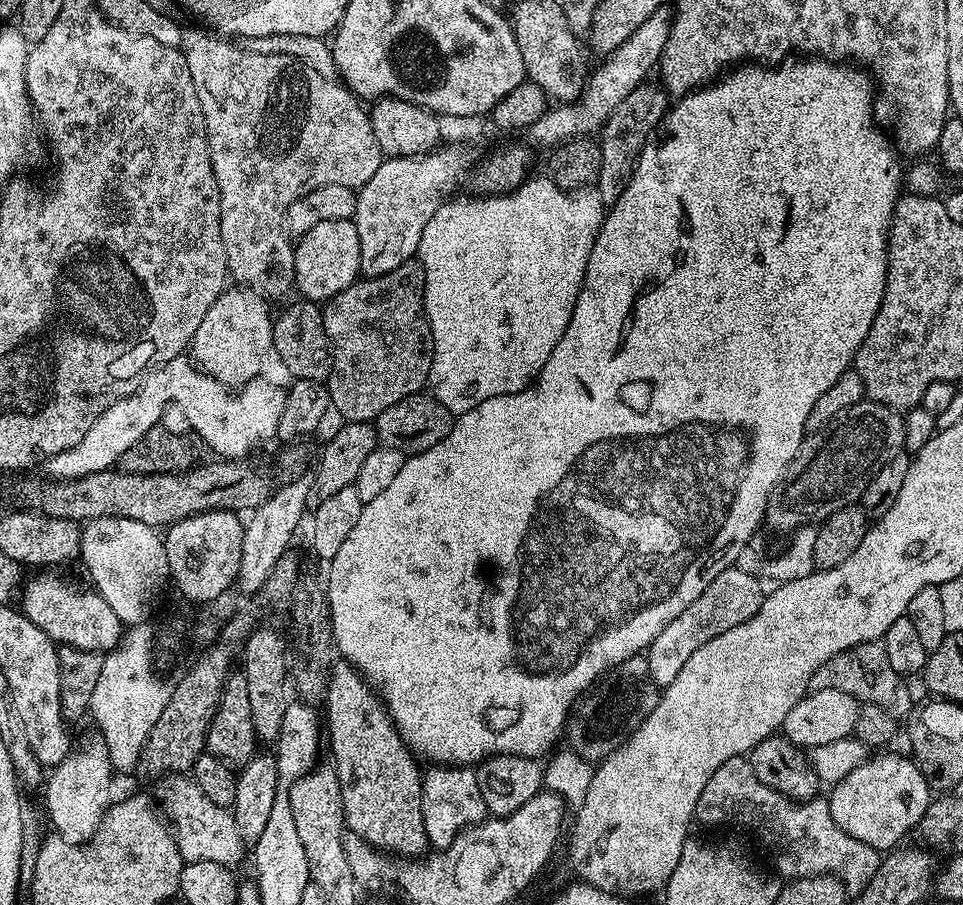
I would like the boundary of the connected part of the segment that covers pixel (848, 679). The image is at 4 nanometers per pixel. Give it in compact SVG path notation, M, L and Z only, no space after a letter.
M866 642L854 646L850 650L842 650L826 662L826 666L818 666L814 670L814 678L810 678L809 689L818 690L842 690L842 694L850 694L861 705L873 704L882 706L882 710L892 713L897 718L904 718L913 711L912 692L908 689L909 681L890 666L886 658L886 650L883 643Z

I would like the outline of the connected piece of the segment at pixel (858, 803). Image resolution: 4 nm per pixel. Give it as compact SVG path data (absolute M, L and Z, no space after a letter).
M884 750L873 755L867 762L853 770L849 776L842 778L842 782L838 782L831 789L832 796L827 797L830 814L834 814L834 822L838 822L838 826L842 826L842 830L846 830L850 838L858 838L858 842L866 842L866 846L877 850L895 849L903 841L900 839L911 828L913 831L919 825L930 803L930 795L928 796L930 785L927 778L920 772L917 761L907 755L895 756L888 751L892 750Z

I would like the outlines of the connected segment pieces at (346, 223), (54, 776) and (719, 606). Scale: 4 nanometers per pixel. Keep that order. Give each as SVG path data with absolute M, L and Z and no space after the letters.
M355 219L318 222L295 241L294 274L295 291L305 300L327 302L342 290L355 284L360 276L360 247Z
M95 739L85 748L77 747L69 752L68 757L61 764L55 765L47 773L46 783L42 788L48 816L56 827L53 828L55 835L69 840L71 844L82 844L91 838L113 799L111 788L114 773L110 754L106 750L103 739Z
M740 567L722 570L722 574L718 574L718 578L714 578L714 582L710 582L710 586L706 586L706 590L702 590L702 594L698 594L698 598L694 598L694 602L690 602L690 606L686 606L686 610L682 610L682 614L678 614L678 618L674 618L674 622L670 622L670 626L666 626L666 630L662 630L646 649L648 673L657 688L663 690L678 678L682 666L686 666L690 654L694 654L698 646L706 646L710 638L718 638L718 634L726 634L726 630L734 630L734 626L758 614L766 588Z

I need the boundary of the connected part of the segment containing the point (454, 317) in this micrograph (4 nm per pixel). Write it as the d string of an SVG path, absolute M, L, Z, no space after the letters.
M547 175L540 176L537 180L532 179L525 179L523 184L503 194L476 194L473 200L449 199L441 203L438 210L434 210L434 218L430 218L430 222L426 222L426 230L422 230L418 259L424 267L424 312L428 315L428 325L434 342L428 384L431 395L440 400L442 406L449 408L454 414L477 408L479 404L486 402L486 398L509 396L520 392L523 388L529 387L539 376L554 346L558 346L562 334L566 334L566 326L570 326L570 314L574 314L576 299L582 290L586 266L590 262L590 250L594 250L594 242L604 224L606 206L599 192L588 190L583 194L569 194L565 189L559 188Z

